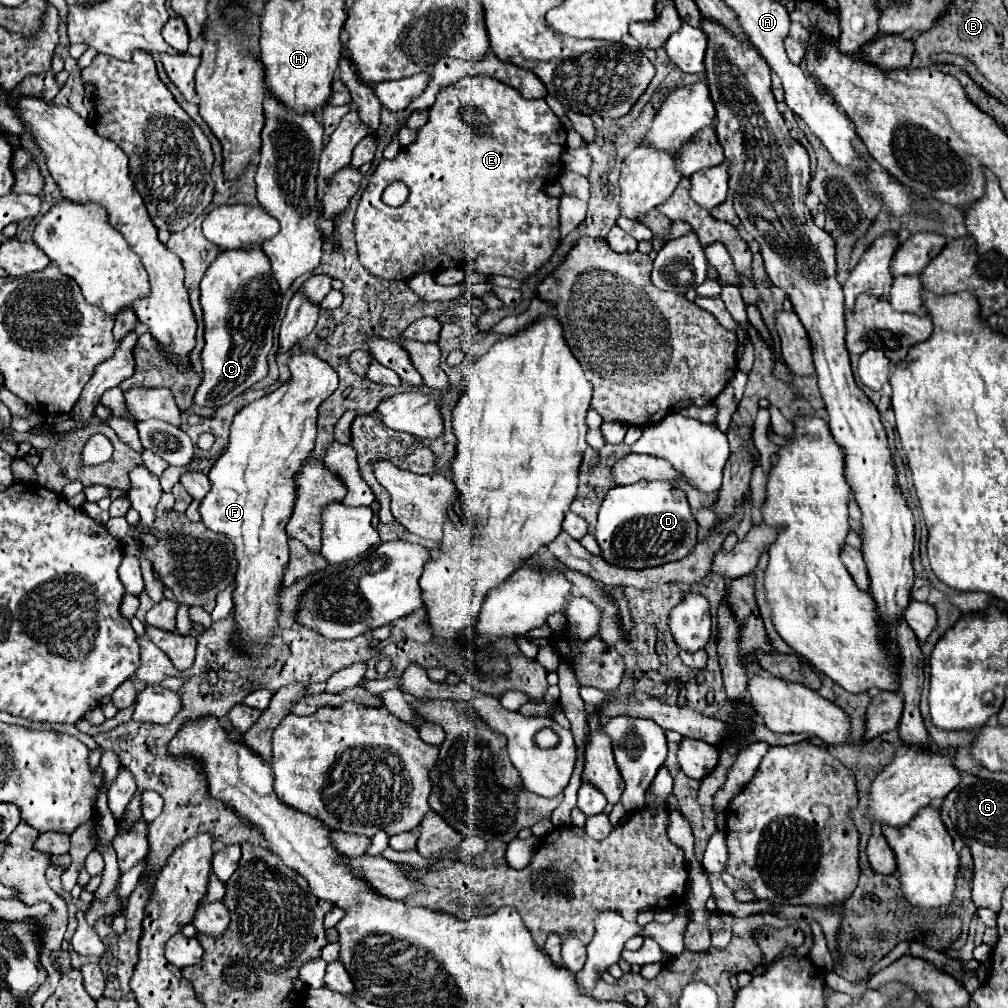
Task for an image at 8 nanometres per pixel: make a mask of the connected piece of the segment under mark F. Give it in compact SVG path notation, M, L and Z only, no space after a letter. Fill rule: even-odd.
M298 354L288 360L290 380L282 384L278 390L266 394L264 398L244 406L232 422L230 442L224 454L216 460L208 478L212 480L212 490L200 504L202 522L232 540L236 546L238 574L236 574L236 590L234 590L234 618L236 618L236 634L234 644L242 646L248 654L256 656L262 652L264 644L276 630L276 614L278 614L278 590L282 584L284 568L288 564L288 534L286 524L292 516L296 502L296 474L300 472L306 458L312 454L316 444L316 416L318 406L338 388L338 376L316 354Z

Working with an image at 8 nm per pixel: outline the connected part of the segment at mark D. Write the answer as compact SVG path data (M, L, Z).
M640 480L636 484L614 486L608 490L598 514L594 536L606 562L624 568L650 568L688 556L698 544L698 524L690 512L684 490L672 486L670 482Z

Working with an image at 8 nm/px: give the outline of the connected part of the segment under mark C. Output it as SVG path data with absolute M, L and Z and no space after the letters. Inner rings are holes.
M262 248L222 250L206 270L200 290L206 346L202 350L204 380L194 394L194 402L216 410L266 376L266 354L272 348L272 328L276 324L282 292Z

